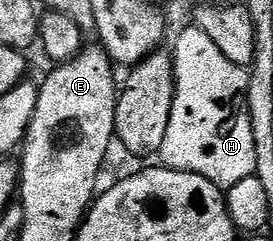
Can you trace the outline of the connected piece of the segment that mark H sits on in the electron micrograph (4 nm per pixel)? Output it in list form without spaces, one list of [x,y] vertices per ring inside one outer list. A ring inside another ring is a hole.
[[[189,24],[176,38],[176,47],[170,50],[175,63],[176,92],[170,112],[169,127],[158,158],[171,170],[194,172],[206,176],[215,186],[227,188],[238,184],[238,180],[253,177],[256,172],[254,156],[254,128],[250,128],[250,108],[248,107],[248,70],[234,64],[222,56],[222,51],[214,45],[214,40],[206,36],[199,26]]]

